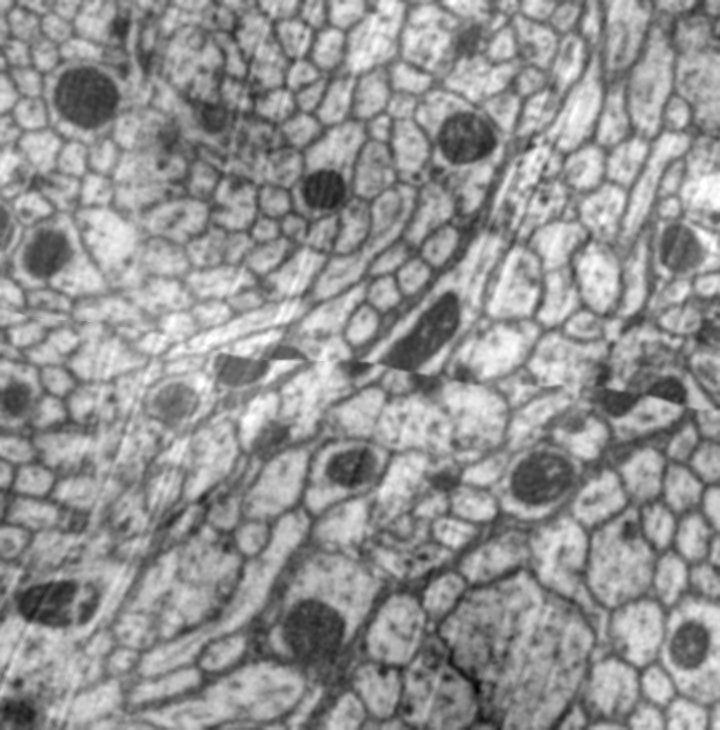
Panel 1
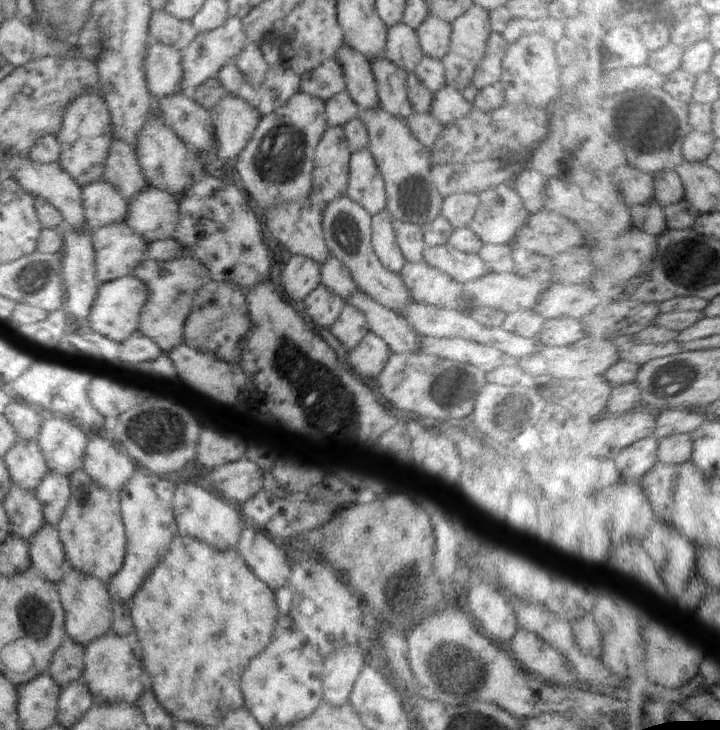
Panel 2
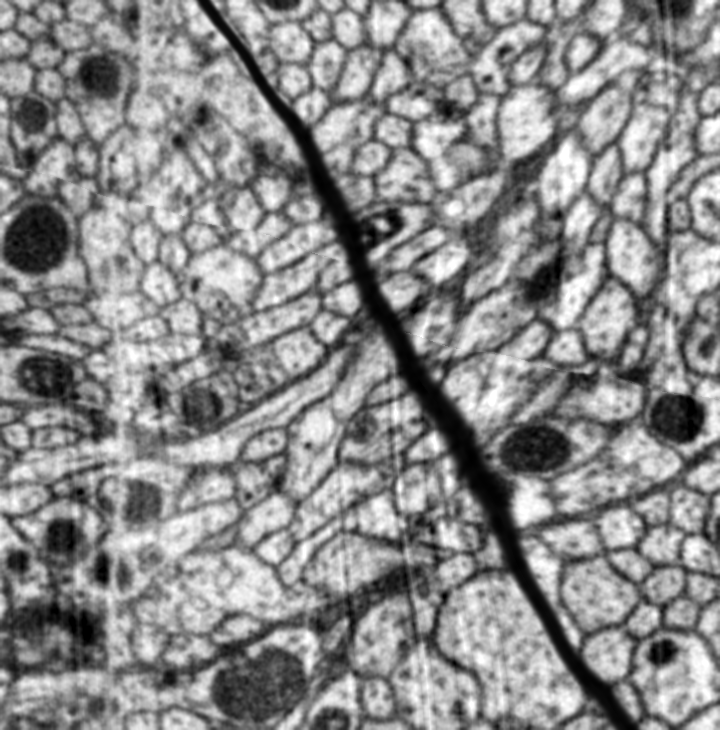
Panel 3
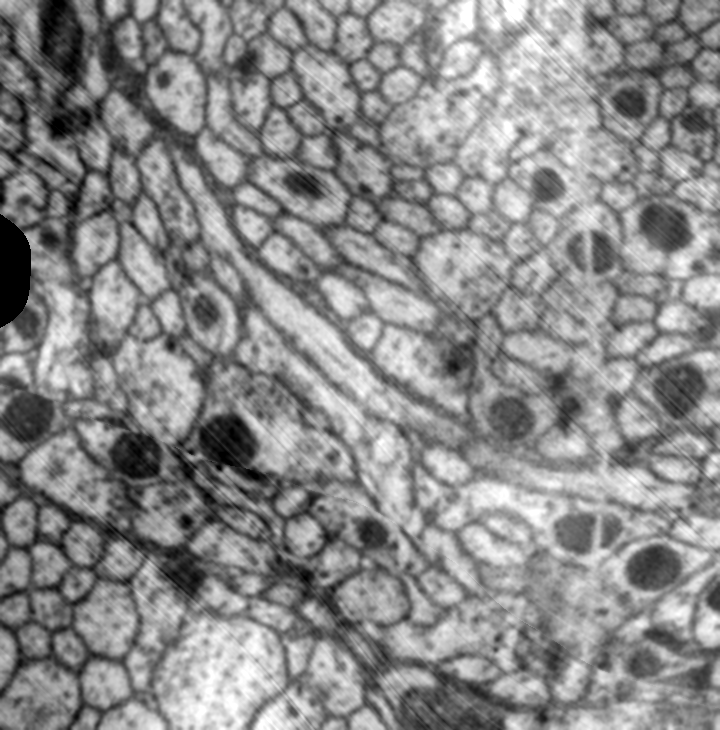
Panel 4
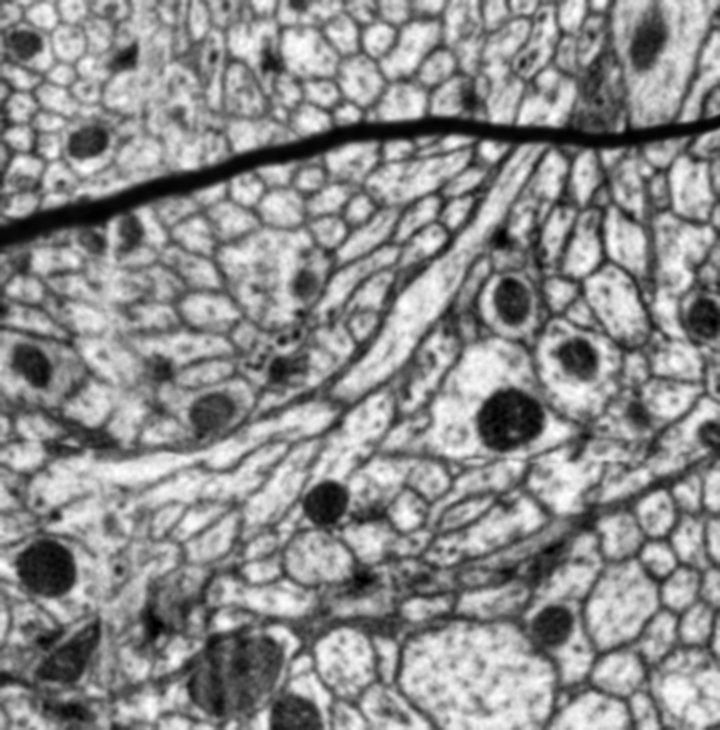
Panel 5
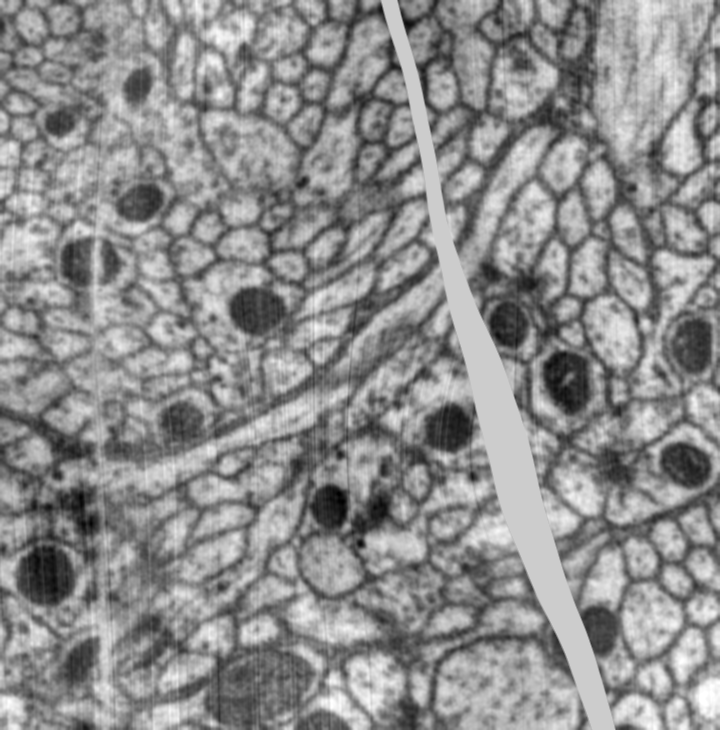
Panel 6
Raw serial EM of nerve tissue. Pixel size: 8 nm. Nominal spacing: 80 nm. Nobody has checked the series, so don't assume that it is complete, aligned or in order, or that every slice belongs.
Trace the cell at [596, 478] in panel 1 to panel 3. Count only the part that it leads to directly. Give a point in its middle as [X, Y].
[573, 540]

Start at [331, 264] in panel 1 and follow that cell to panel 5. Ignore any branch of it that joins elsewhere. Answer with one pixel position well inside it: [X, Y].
[403, 184]

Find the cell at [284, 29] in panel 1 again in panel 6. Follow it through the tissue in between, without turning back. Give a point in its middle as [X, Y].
[280, 34]

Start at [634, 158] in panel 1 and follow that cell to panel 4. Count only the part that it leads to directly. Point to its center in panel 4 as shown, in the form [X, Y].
[96, 196]

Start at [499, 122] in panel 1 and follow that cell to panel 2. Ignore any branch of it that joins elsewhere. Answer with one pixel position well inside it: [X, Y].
[233, 123]

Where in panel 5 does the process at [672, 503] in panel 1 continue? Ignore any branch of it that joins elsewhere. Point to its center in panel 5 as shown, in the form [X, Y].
[688, 538]

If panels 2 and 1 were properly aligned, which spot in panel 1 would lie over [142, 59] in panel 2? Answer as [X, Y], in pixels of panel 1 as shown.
[600, 34]

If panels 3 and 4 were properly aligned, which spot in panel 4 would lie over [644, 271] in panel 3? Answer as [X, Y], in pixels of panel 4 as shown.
[88, 250]

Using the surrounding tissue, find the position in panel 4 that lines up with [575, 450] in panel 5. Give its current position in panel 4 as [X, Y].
[201, 489]

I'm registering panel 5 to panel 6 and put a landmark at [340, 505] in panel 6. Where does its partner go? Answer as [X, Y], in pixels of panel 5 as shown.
[337, 501]

